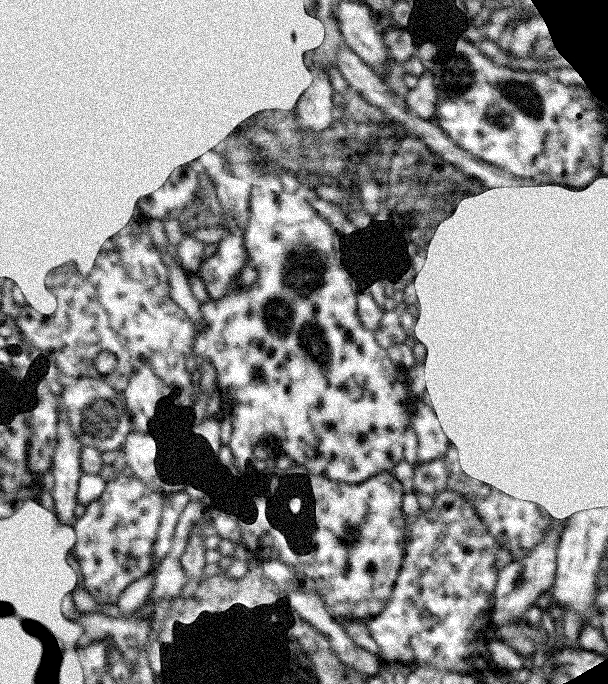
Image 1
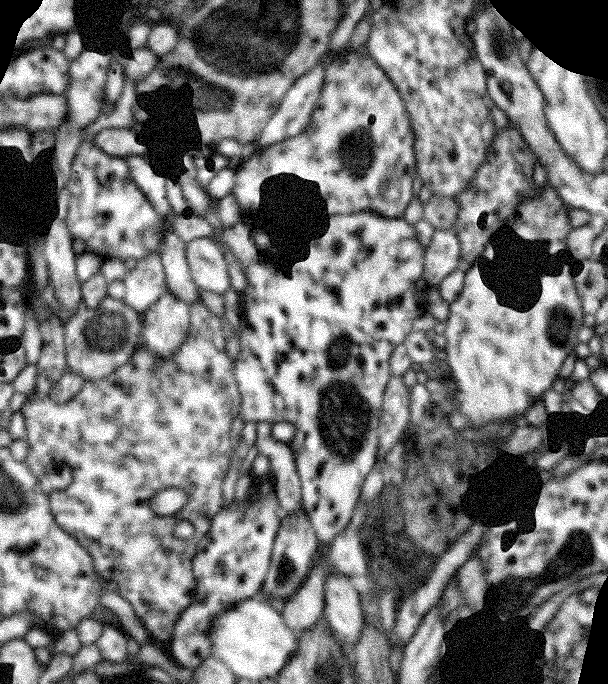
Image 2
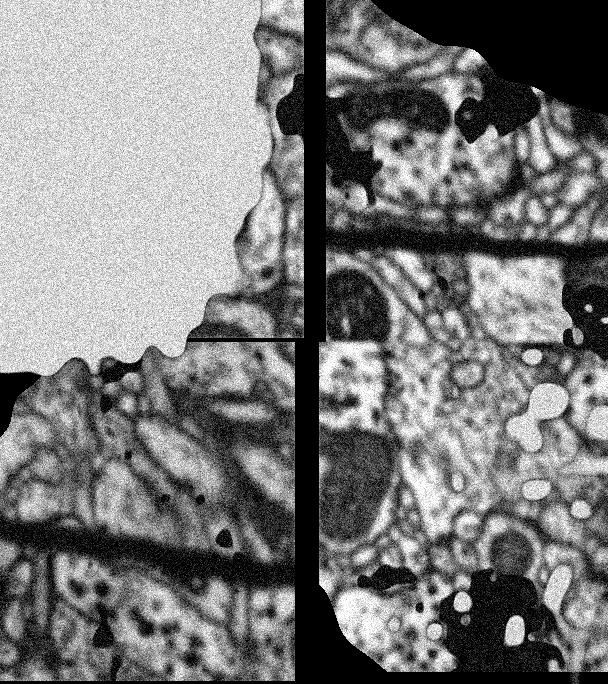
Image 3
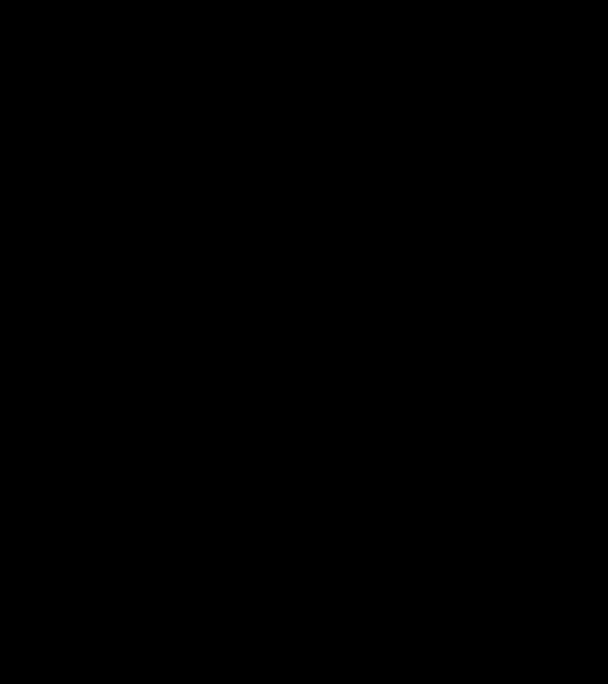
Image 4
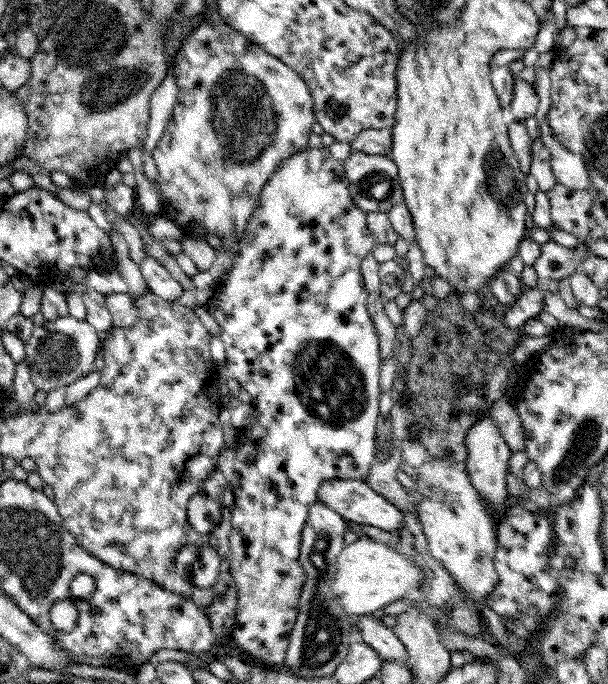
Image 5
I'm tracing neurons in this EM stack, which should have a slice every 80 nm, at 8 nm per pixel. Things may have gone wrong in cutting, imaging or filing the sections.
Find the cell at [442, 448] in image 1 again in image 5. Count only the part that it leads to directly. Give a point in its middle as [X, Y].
[374, 181]

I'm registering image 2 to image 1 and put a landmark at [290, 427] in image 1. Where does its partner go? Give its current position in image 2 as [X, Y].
[303, 274]

